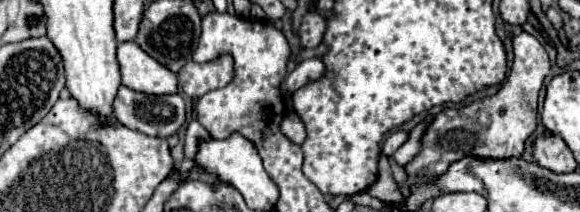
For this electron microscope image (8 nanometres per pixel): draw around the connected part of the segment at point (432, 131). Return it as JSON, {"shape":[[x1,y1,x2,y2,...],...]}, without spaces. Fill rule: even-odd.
{"shape":[[520,33,512,39,514,61,508,77,500,85,498,93,472,101,462,109,442,109,422,139,422,151,406,165,406,173,412,177,444,173,450,161,474,153,476,157,520,157,524,153,526,139,538,125,538,93,550,73,550,61,544,47,528,33],[500,109,506,113,500,115]]}

